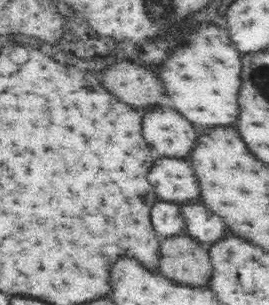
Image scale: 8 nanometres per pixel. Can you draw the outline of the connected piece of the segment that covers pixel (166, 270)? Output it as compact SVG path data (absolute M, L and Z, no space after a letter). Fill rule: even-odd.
M174 237L162 241L160 269L166 277L182 285L208 285L212 277L212 263L208 251L198 241L188 237Z

